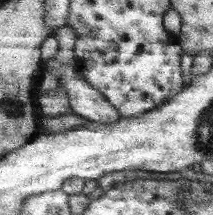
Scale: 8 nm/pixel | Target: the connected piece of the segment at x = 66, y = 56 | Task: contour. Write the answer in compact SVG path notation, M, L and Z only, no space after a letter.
M65 27L60 29L56 33L57 39L60 41L60 52L56 58L46 62L45 71L58 71L61 74L60 85L66 87L68 91L69 99L71 100L71 108L76 115L82 116L88 119L92 123L100 123L100 125L114 125L123 118L111 102L102 94L99 90L92 88L84 80L83 74L79 72L78 63L76 62L75 48L77 43L76 31Z

